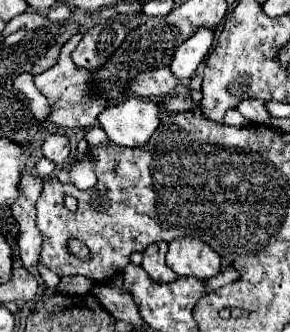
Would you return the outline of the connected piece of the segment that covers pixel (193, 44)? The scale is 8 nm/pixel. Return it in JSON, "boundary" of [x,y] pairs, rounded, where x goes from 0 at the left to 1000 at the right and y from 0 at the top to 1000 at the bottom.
{"boundary":[[[683,81],[676,99],[655,117],[641,117],[593,172],[586,208],[593,208],[600,232],[655,238],[669,226],[669,214],[683,208],[683,196],[717,166],[731,130],[738,130],[738,93],[717,81]]]}

